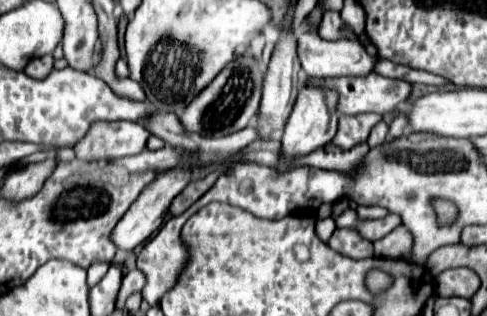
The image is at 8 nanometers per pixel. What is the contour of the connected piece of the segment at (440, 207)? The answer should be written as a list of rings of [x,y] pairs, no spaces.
[[[435,201],[433,205],[435,205],[441,221],[451,221],[455,217],[455,207],[451,203],[447,203],[447,201]]]

